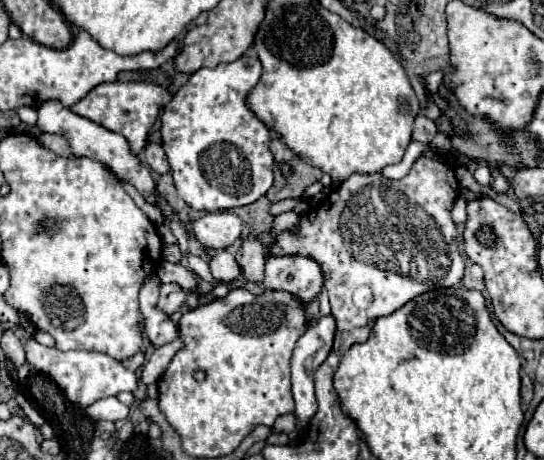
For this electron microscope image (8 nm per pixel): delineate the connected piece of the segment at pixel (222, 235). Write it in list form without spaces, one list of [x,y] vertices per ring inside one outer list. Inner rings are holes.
[[[211,212],[203,218],[191,220],[191,230],[201,246],[209,250],[223,250],[241,236],[243,222],[233,212]]]

